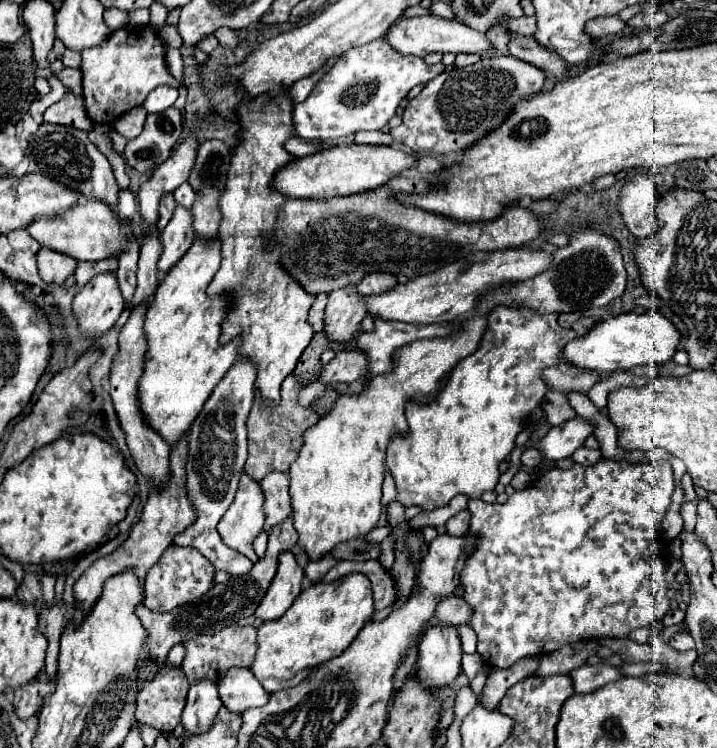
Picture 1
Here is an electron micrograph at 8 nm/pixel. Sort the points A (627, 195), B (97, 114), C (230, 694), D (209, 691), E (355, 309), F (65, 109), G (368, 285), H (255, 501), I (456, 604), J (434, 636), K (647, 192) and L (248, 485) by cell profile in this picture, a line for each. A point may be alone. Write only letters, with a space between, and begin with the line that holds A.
A K
B
C
D
E
F
G
H L
I
J

